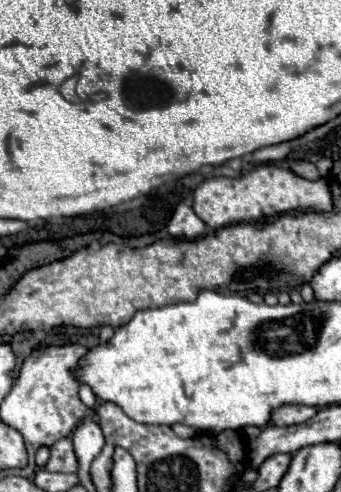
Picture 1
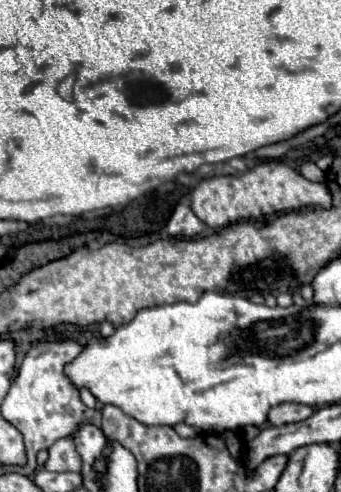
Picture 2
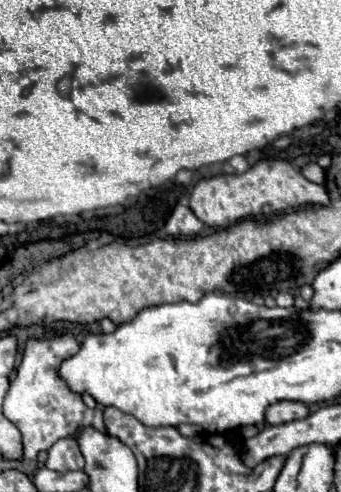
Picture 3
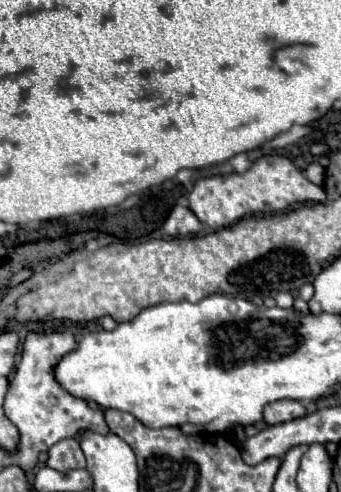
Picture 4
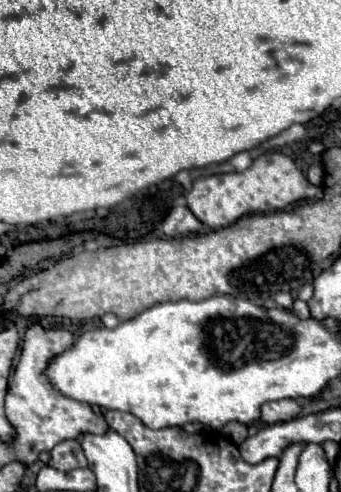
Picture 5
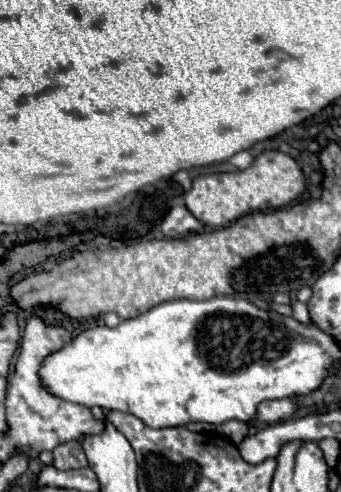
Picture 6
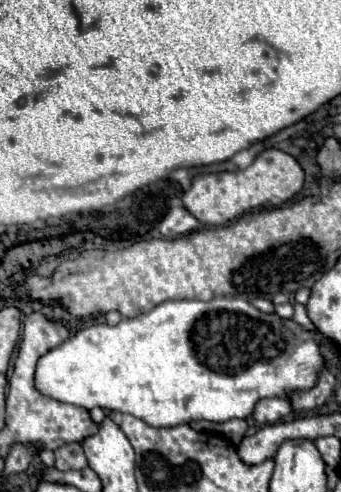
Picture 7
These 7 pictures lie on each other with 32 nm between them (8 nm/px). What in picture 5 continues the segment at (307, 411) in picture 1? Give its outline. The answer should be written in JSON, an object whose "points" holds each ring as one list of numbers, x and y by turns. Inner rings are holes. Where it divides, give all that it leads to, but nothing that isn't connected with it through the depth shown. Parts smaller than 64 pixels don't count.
{"points":[[276,400,276,402,266,402,262,406,262,422,266,424,276,424,276,422,286,422,296,418,302,412,302,406,298,400]]}

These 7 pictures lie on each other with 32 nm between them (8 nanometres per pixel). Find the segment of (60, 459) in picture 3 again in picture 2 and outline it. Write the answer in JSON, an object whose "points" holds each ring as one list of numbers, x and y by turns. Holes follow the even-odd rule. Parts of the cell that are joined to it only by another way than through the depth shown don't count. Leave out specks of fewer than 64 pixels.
{"points":[[62,438,50,448,50,458,44,468,50,472,80,472,80,466,82,460,74,448,72,438]]}

